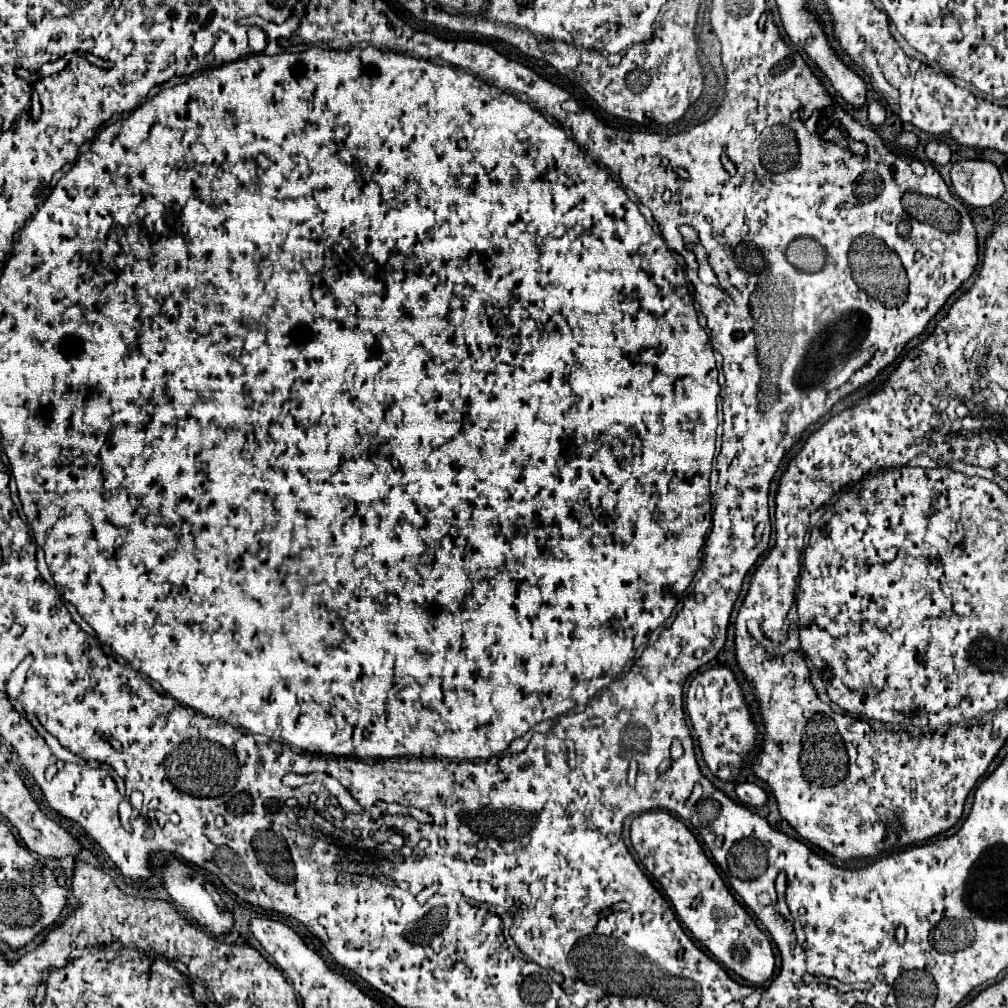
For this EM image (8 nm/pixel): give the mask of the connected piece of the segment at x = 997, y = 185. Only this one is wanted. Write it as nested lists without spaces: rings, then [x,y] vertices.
[[[968,159],[952,165],[950,179],[956,195],[974,207],[988,207],[1004,193],[1000,171],[984,159]]]

